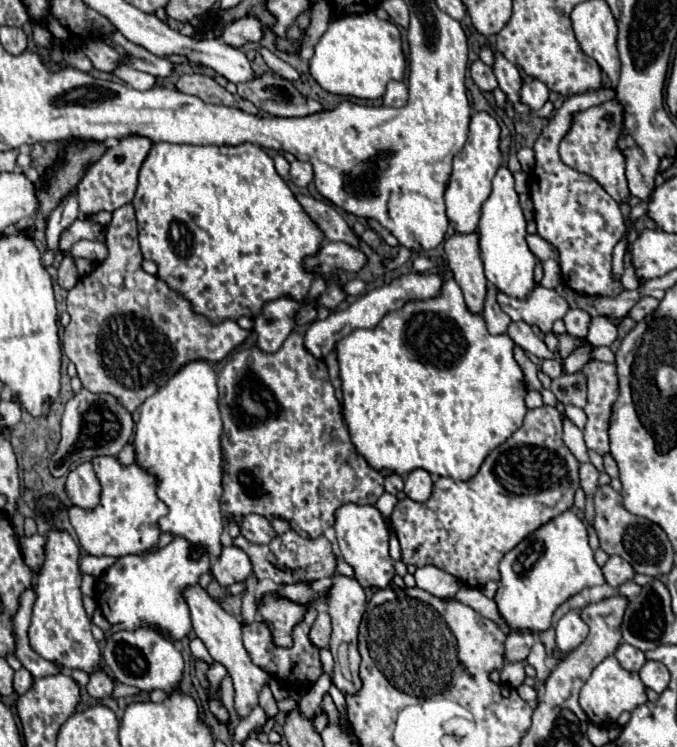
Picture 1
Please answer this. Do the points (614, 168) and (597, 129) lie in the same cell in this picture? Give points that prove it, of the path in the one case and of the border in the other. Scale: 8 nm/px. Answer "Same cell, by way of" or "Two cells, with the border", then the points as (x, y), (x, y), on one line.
Same cell, by way of (602, 150)

